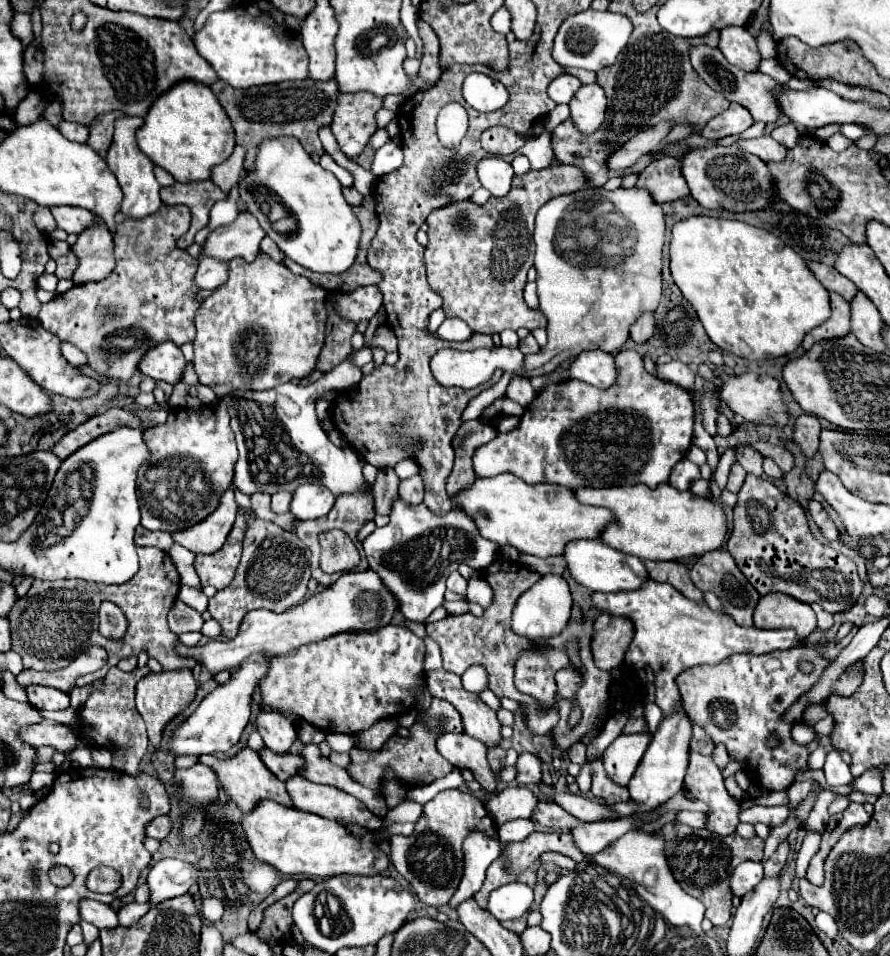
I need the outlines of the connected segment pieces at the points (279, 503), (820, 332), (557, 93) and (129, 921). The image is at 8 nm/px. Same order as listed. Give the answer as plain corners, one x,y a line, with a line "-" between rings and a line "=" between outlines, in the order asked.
279,491
273,495
273,501
271,501
271,507
275,513
285,513
289,511
289,503
291,503
291,495
289,491
=
831,293
831,309
833,315
803,339
803,351
809,351
817,341
831,339
831,337
845,337
851,333
849,303
839,293
=
561,75
551,81
549,85
549,97
559,105
559,103
569,103
577,89
581,87
581,81
573,75
=
133,901
133,903
125,905
125,907
119,911
119,921
121,921
121,925
133,925
133,923
135,923
137,919
141,919
149,909
151,909
149,901
147,901
147,903
137,903
137,901

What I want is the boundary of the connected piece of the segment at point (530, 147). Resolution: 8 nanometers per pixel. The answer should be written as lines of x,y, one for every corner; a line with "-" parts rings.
545,133
545,137
541,135
541,139
531,139
527,141
517,153
513,155
505,155
505,161
513,161
517,155
525,155
531,161
533,169
545,169
551,165
553,161
553,149
551,149
551,135

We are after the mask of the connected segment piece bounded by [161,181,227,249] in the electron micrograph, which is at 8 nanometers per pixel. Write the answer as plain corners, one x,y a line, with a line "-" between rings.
197,181
197,183
175,183
173,187
161,189
161,201
165,205
187,205
191,209
193,221
189,231
177,241
177,247
187,249
195,241
195,233
207,227
209,223
209,211
211,207
227,199
227,193
217,189
211,181

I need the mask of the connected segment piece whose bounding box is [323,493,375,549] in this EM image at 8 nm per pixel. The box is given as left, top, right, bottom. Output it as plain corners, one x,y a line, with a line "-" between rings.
349,493
349,495
337,497
335,507
331,509
329,515
323,517
323,521
325,521
325,529
331,529
331,527
349,529
351,541
357,545
357,549
361,549
357,533
363,527
363,523
373,521
373,517
375,517
373,495
371,493
359,493
359,495

